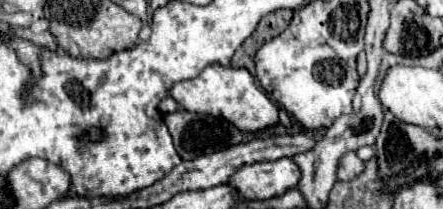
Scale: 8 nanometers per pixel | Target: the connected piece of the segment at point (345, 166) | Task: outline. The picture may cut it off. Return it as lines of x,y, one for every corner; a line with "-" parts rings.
349,151
349,153
341,159
341,163
339,163
339,173
337,173
337,175
339,175
339,181
349,181
349,179
361,175
363,169
365,169
363,161
361,161
353,151

